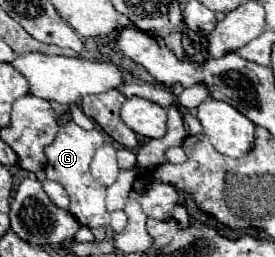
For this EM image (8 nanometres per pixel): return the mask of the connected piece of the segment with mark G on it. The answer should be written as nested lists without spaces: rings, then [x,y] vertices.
[[[67,121],[57,139],[45,149],[47,155],[47,179],[53,179],[57,183],[61,183],[69,197],[71,197],[71,207],[69,213],[73,217],[77,217],[77,221],[89,229],[93,227],[107,227],[109,225],[109,211],[105,209],[105,187],[93,179],[91,171],[89,171],[89,163],[95,155],[95,151],[103,145],[103,131],[101,129],[91,129],[85,131],[81,129],[77,123]]]

